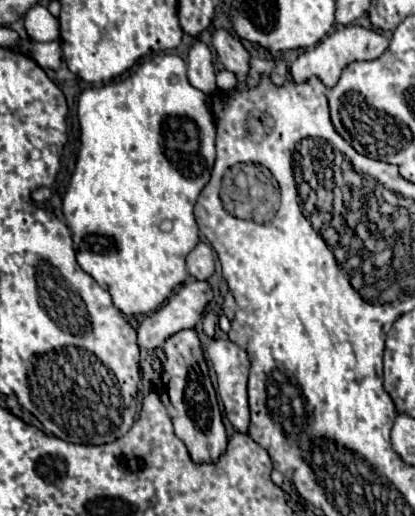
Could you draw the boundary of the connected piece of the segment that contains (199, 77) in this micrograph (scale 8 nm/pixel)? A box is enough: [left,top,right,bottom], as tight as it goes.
[187,44,217,94]

